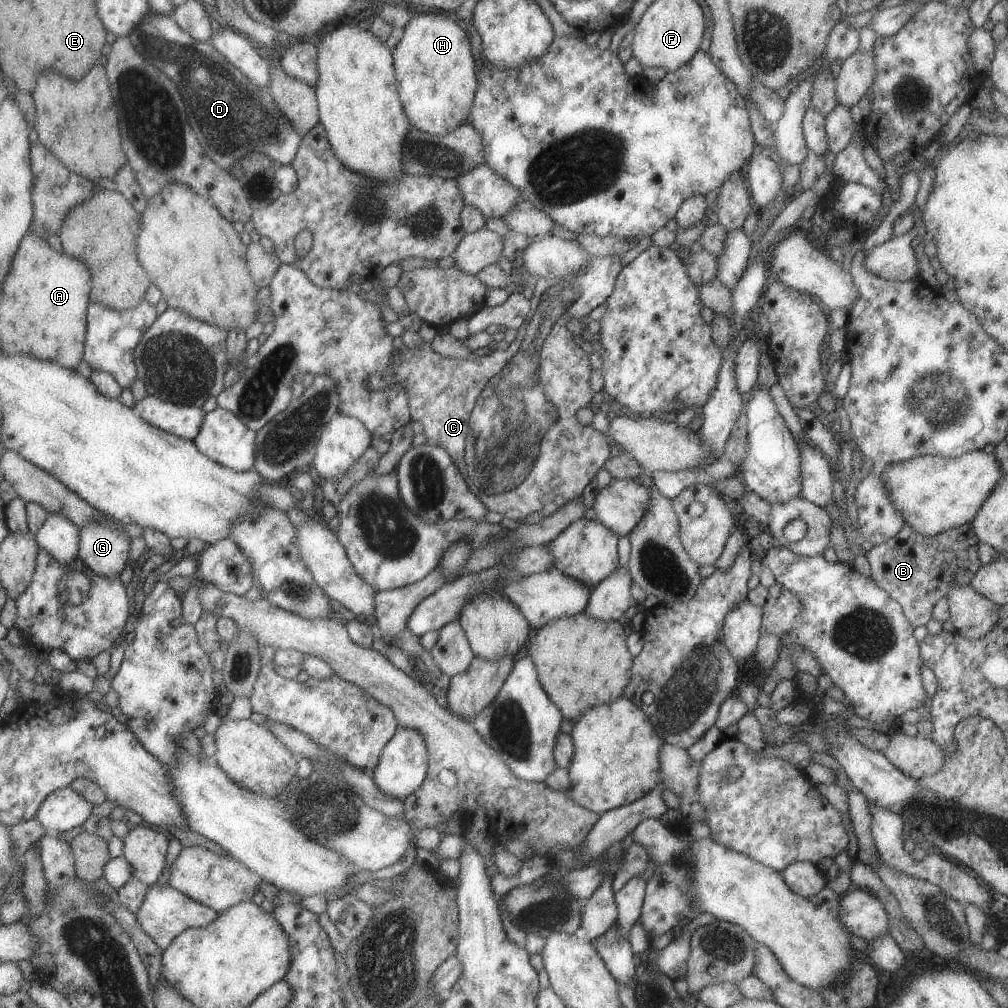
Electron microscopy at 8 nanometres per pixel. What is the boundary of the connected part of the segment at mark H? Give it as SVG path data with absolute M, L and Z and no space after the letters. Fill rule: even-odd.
M439 12L415 13L404 26L401 39L392 50L397 94L410 126L433 136L449 134L466 122L477 86L477 66L471 56L466 28L452 15Z

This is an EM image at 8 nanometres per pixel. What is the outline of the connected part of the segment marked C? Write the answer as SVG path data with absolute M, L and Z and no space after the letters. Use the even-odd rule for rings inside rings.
M617 253L603 257L591 255L579 273L563 278L537 279L533 296L529 299L529 310L517 329L519 342L525 326L537 312L547 317L531 341L534 353L524 368L510 365L513 342L504 351L495 350L467 360L439 356L432 349L430 341L425 341L419 348L395 346L391 352L391 364L385 370L365 378L371 390L391 387L393 384L403 386L407 392L410 418L423 426L422 434L426 443L446 450L457 470L465 477L469 490L487 510L501 514L502 518L521 521L531 512L544 517L553 514L563 504L578 498L591 478L603 468L604 462L613 455L614 449L604 435L591 426L582 426L575 418L579 408L589 408L591 403L594 393L589 387L592 368L588 354L573 341L566 324L569 318L579 319L599 304L604 304L613 290L616 274L621 270L620 257Z

